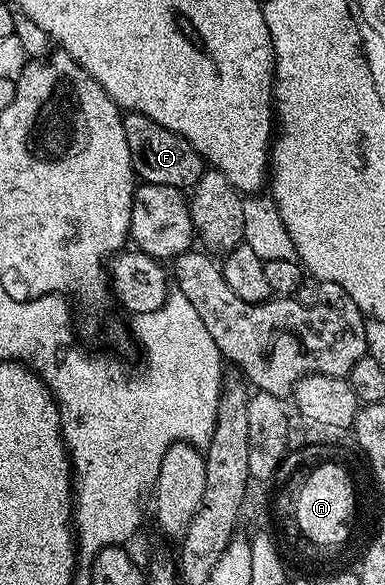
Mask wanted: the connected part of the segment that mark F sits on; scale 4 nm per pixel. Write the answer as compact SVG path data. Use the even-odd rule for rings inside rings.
M126 113L124 120L127 148L131 148L133 173L141 182L167 184L174 186L176 190L184 191L186 188L192 188L205 175L205 159L183 136L163 128L163 124L155 124L155 120L142 114Z

